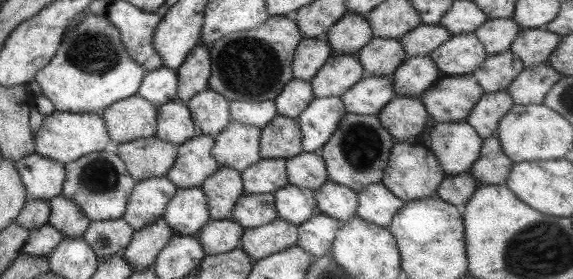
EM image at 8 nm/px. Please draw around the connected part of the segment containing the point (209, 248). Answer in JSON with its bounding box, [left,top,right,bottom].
[195,219,243,256]

